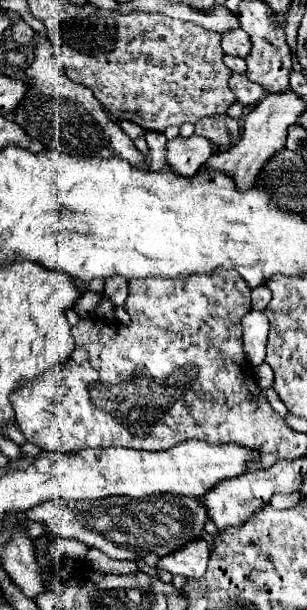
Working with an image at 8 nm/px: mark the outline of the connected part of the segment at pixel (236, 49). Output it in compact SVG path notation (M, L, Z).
M233 30L233 32L225 32L223 38L221 38L221 46L223 46L223 52L225 54L231 54L231 56L239 56L239 58L245 58L249 54L249 34L245 30Z

